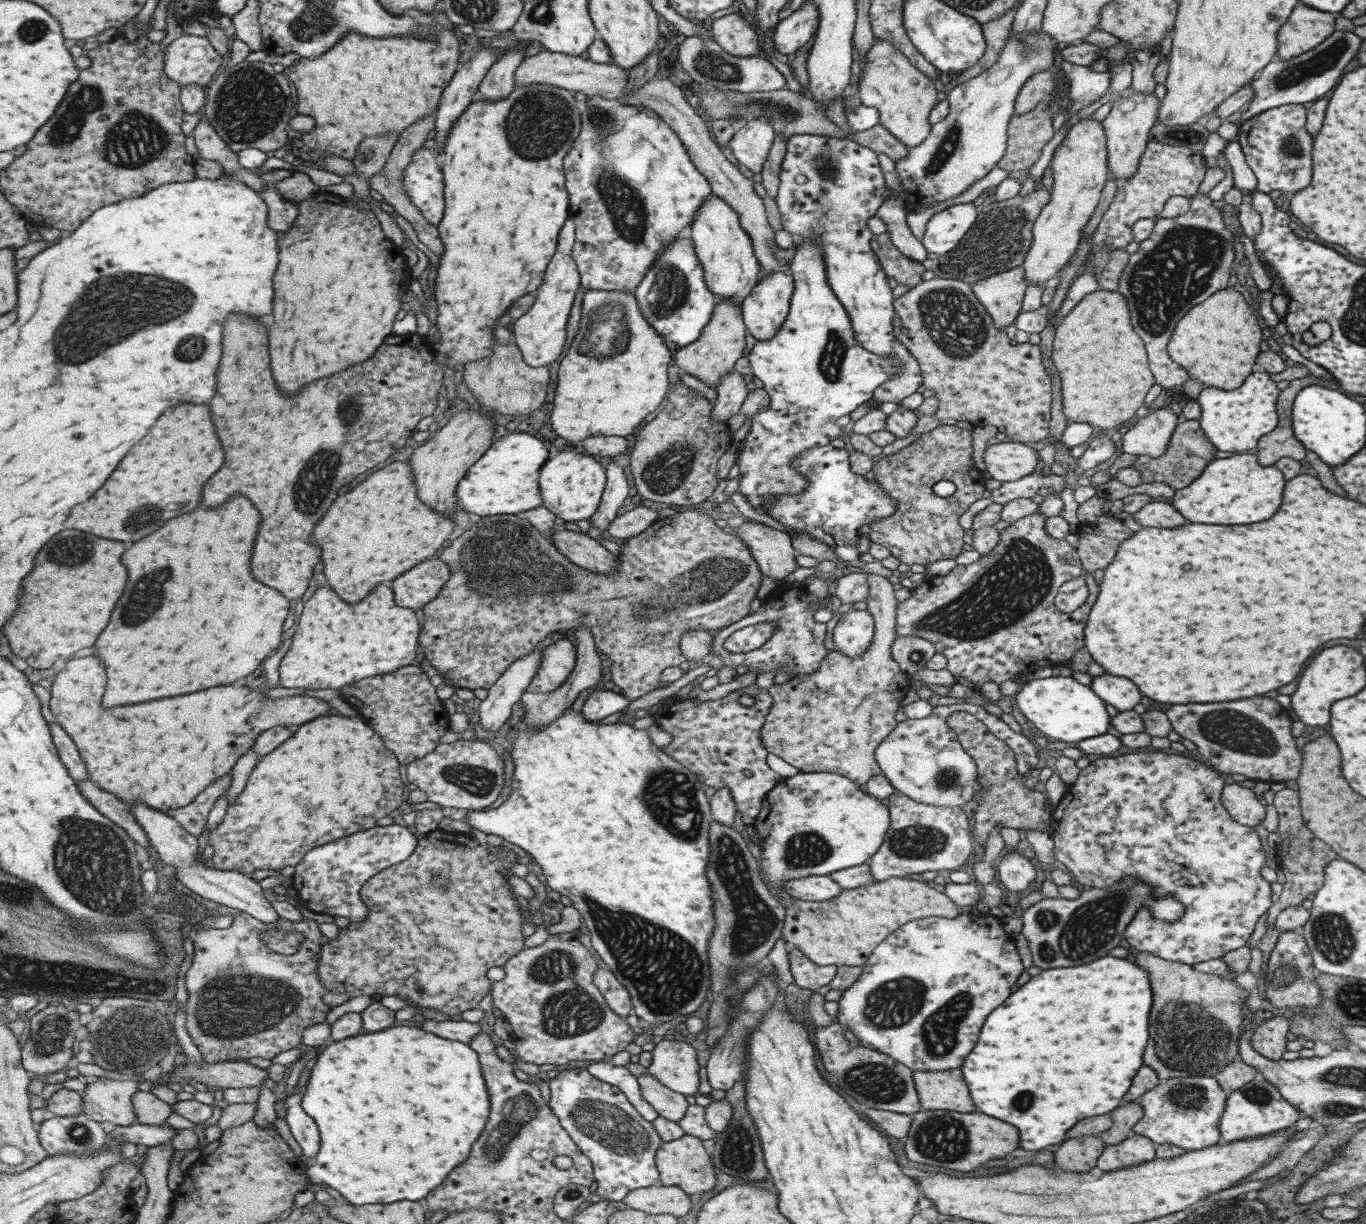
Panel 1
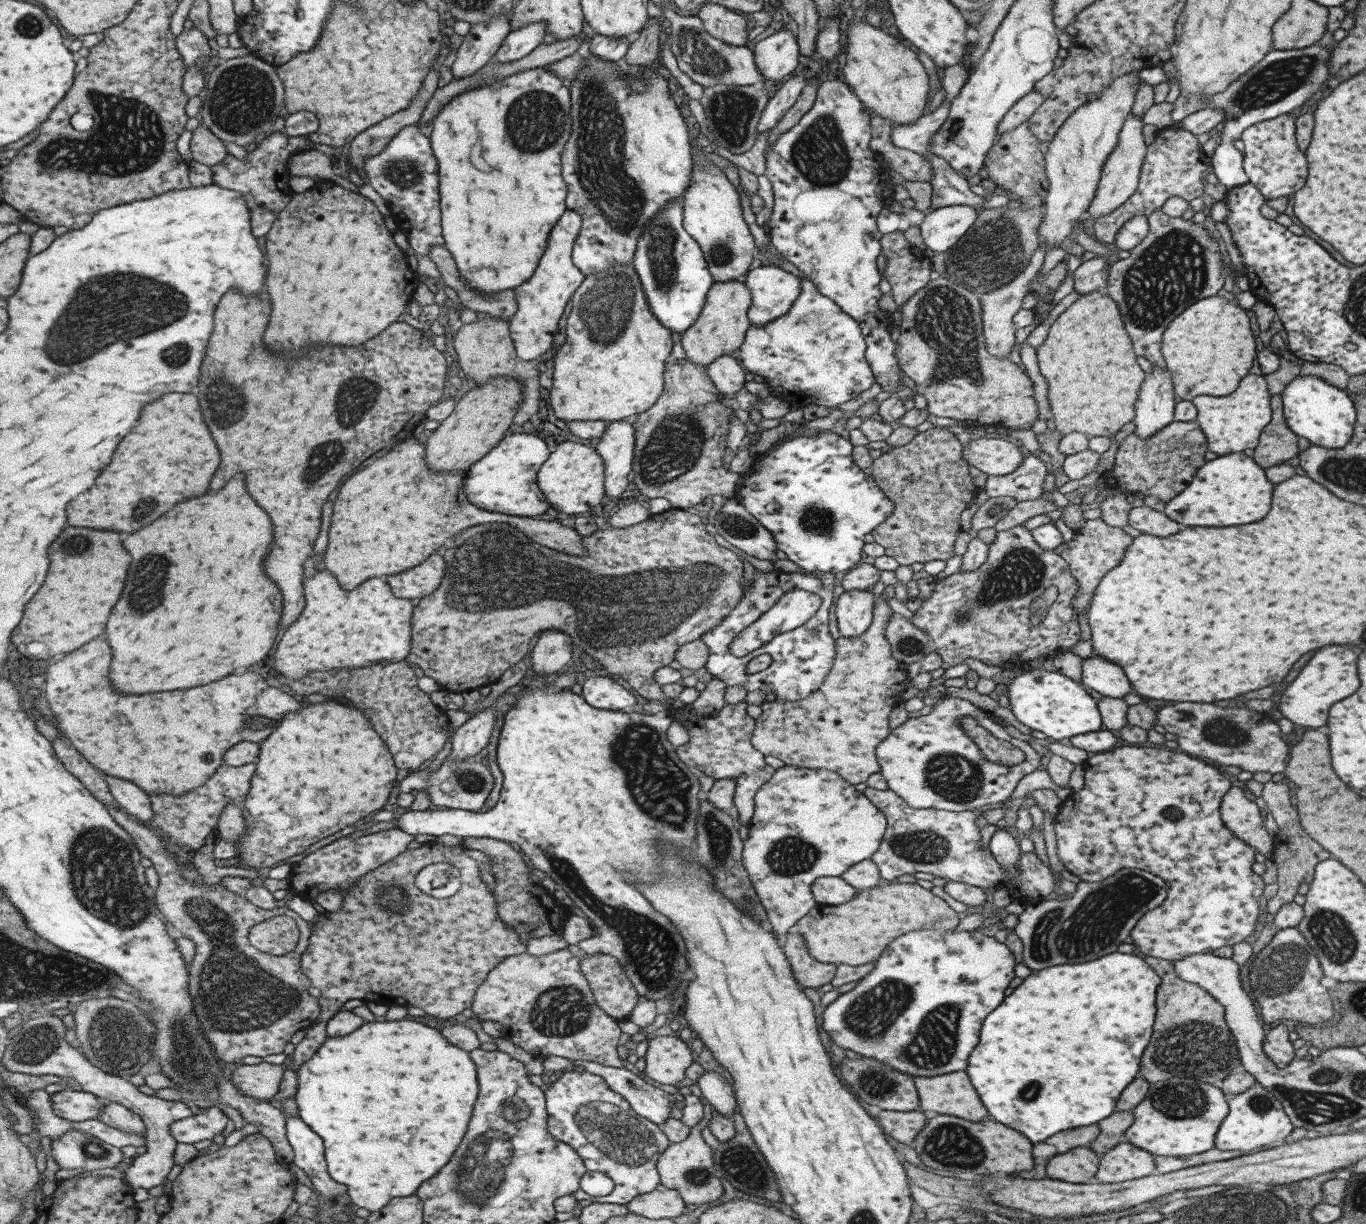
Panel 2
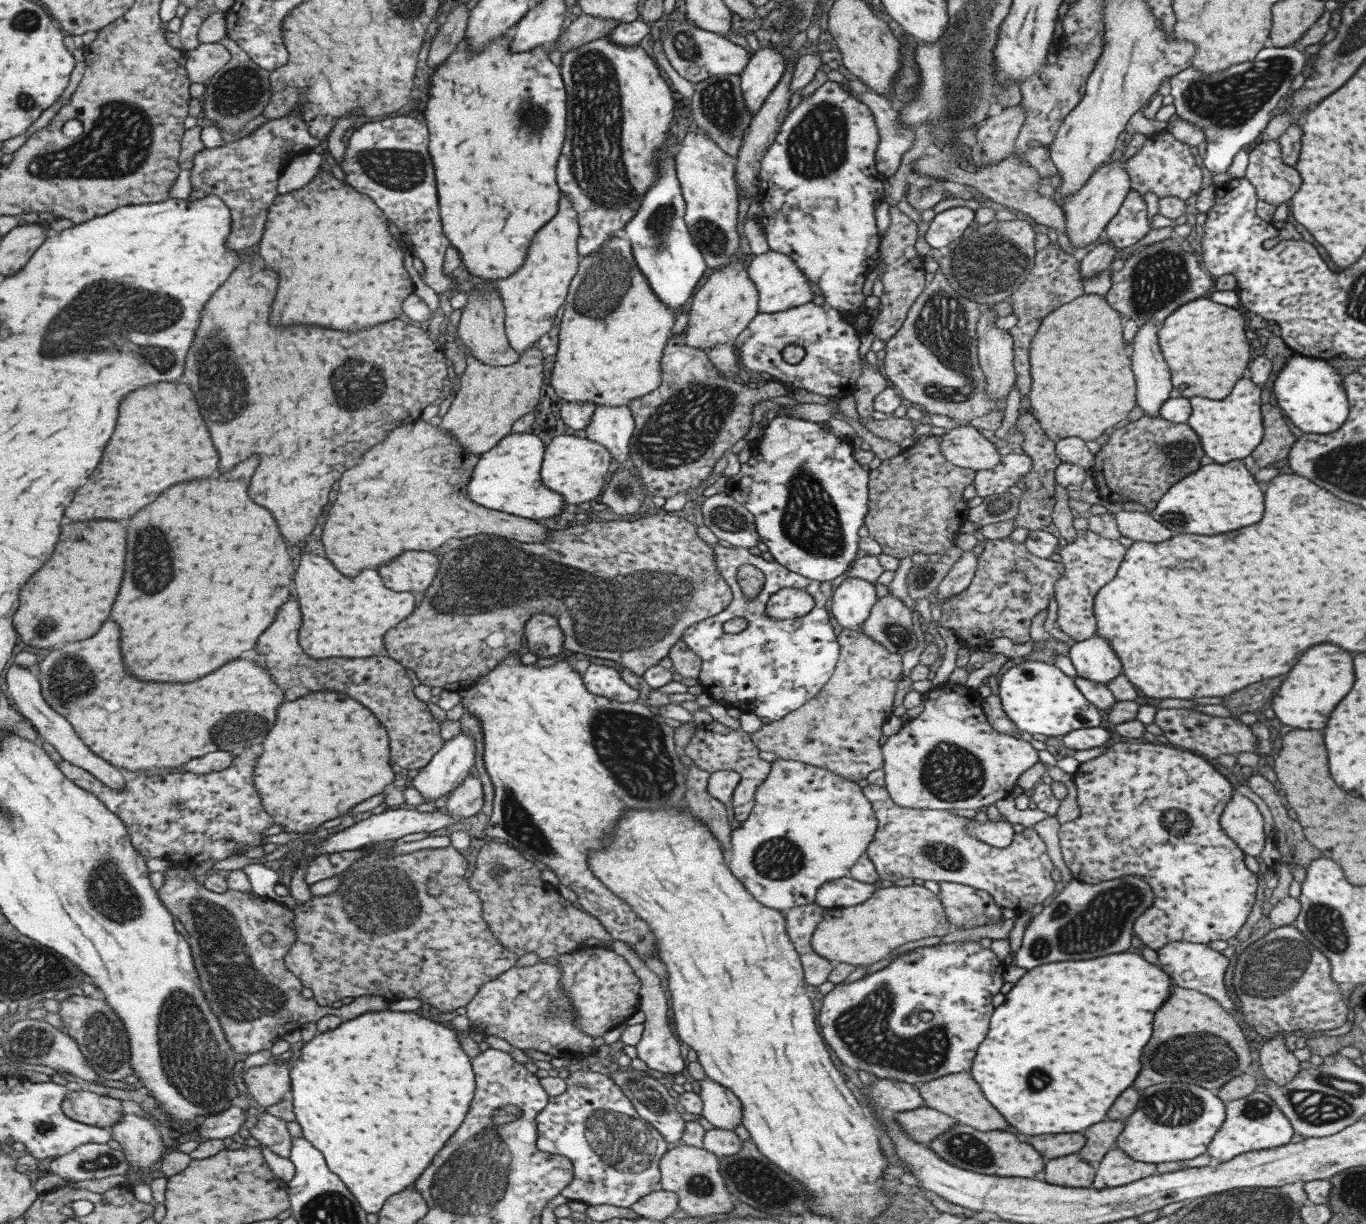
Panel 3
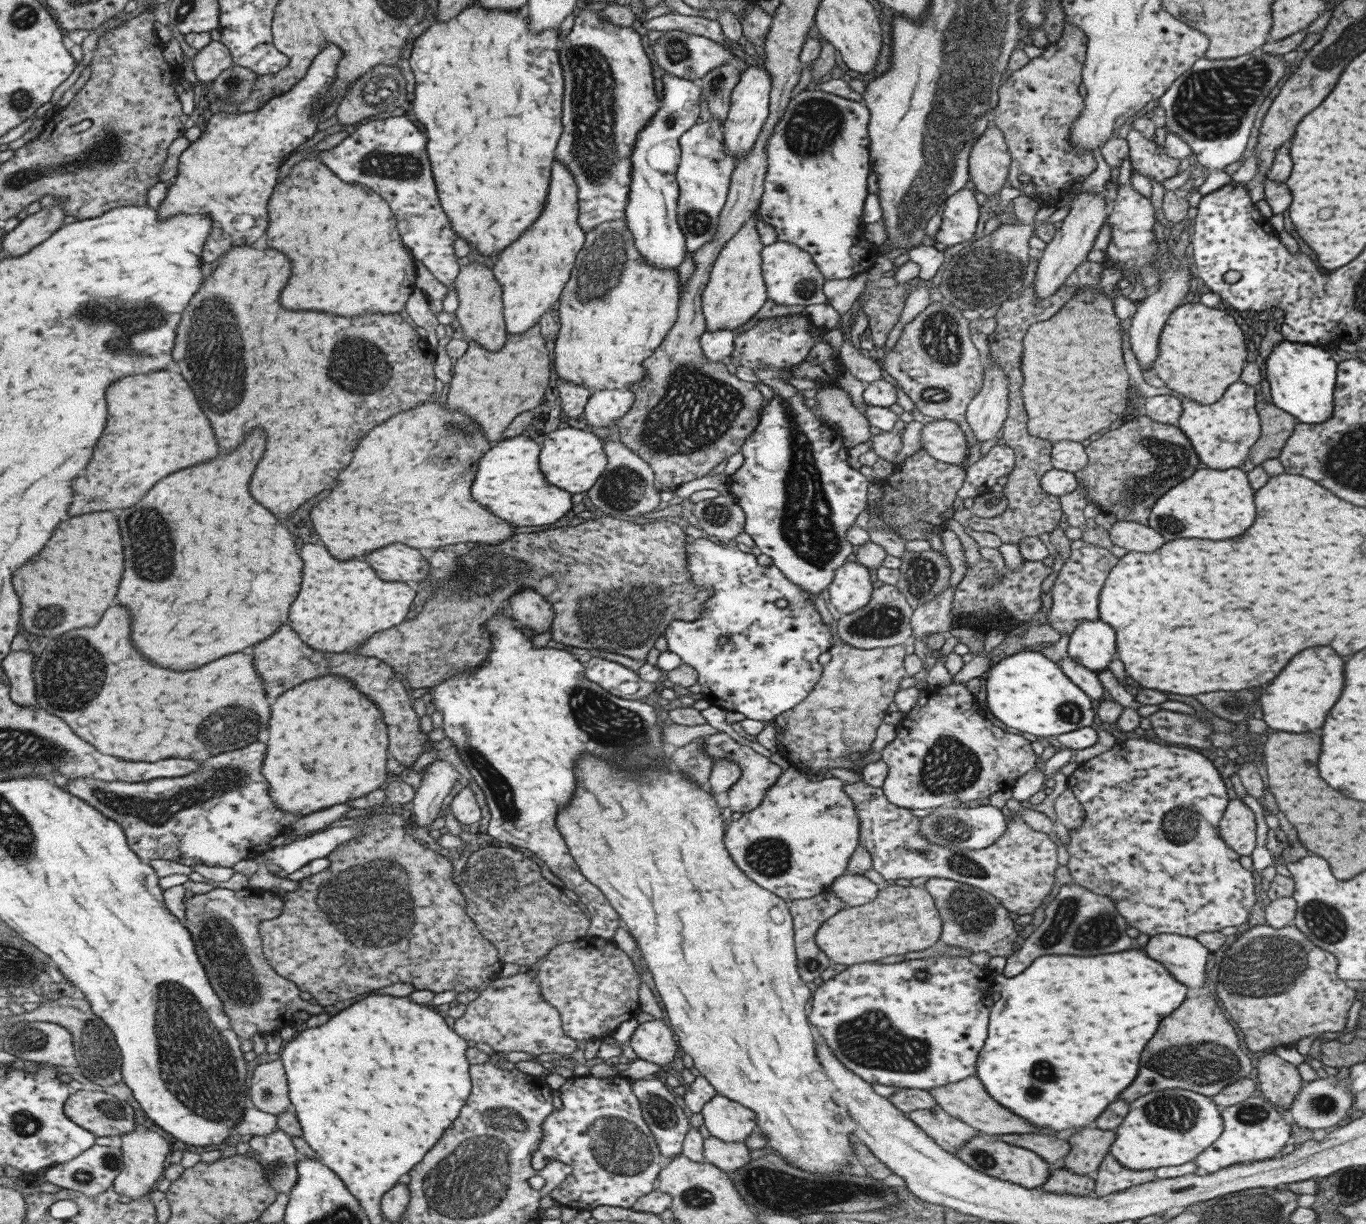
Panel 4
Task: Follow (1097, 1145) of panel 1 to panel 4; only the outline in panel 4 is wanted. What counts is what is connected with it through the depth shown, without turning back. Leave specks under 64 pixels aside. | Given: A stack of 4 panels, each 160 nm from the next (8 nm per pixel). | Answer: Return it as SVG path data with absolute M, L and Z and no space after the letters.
M1061 1166L1053 1170L1039 1188L1045 1192L1085 1196L1093 1193L1094 1179L1093 1175L1073 1174Z

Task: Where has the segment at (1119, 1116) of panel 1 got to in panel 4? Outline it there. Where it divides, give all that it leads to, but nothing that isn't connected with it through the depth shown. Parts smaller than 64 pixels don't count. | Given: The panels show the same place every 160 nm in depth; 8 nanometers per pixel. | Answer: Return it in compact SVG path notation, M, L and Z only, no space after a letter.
M1085 1128L1067 1138L1068 1151L1063 1156L1062 1168L1073 1174L1092 1175L1108 1153L1115 1138L1114 1130Z

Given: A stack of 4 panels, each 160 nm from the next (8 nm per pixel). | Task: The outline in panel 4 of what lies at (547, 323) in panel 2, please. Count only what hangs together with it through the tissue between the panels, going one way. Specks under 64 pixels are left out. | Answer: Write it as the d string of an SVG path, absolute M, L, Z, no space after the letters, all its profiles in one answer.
M553 162L551 166L551 180L545 198L543 212L539 218L509 246L502 248L493 258L492 273L502 290L502 318L506 334L523 334L538 323L539 318L558 301L559 293L568 281L573 268L576 254L582 247L585 233L578 225L577 185L569 170Z

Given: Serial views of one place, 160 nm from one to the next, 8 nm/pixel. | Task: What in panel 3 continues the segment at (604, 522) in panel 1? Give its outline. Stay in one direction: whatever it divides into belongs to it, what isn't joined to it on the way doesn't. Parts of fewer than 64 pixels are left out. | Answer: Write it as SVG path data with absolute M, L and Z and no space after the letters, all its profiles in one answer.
M597 405L584 431L585 439L604 446L610 452L612 469L623 466L634 431L628 405Z

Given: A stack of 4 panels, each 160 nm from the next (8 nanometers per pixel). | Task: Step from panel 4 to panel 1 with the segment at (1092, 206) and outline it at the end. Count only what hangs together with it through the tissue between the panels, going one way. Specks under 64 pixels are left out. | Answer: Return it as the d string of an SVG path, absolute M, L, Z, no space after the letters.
M1136 92L1127 98L1112 102L1109 113L1100 122L1106 138L1106 165L1110 178L1116 180L1118 186L1137 170L1140 156L1143 154L1148 141L1148 130L1155 122L1159 105L1153 92L1151 95Z

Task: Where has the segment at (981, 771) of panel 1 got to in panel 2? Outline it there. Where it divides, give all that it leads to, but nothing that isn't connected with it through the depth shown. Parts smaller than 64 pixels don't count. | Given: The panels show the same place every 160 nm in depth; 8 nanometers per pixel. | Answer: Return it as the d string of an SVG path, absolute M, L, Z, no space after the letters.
M961 716L958 719L958 723L964 733L971 737L979 747L984 759L1003 766L1011 766L1024 759L1024 754L1021 750L1009 742L995 738L982 726L979 726L974 718Z

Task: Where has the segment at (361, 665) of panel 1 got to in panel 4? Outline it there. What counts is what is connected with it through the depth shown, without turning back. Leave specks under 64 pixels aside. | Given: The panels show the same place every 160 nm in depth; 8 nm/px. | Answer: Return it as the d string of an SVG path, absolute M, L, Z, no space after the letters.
M305 544L303 548L303 560L307 562L307 574L303 574L303 590L299 592L299 598L295 600L295 606L291 608L291 626L295 632L303 638L311 648L321 650L320 654L354 652L373 633L387 630L392 626L403 622L412 604L415 591L411 590L403 582L383 582L375 576L375 572L369 568L369 564L359 560L347 560L341 562L333 558L323 546L317 544Z

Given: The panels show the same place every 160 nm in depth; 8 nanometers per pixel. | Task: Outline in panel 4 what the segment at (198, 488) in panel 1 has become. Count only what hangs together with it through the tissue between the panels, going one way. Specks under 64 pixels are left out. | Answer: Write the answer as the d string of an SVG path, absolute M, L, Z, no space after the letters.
M159 370L151 374L135 374L117 380L107 388L107 406L109 406L109 426L103 432L101 442L95 446L91 466L87 474L75 478L75 506L71 506L71 516L95 512L95 510L115 510L135 506L159 480L167 474L207 462L219 454L219 444L213 432L209 418L203 414L195 392L187 380L171 370Z

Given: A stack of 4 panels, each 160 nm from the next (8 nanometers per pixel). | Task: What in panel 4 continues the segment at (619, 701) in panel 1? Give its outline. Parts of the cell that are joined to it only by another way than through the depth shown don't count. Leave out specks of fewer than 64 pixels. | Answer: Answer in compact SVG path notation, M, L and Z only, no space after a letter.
M591 657L584 664L584 677L617 698L639 701L650 694L654 687L641 680L629 668L600 657Z

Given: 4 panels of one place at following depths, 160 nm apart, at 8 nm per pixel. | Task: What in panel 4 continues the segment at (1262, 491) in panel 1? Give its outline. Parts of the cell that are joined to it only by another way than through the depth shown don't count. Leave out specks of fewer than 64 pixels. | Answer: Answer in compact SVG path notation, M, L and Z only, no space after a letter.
M1207 467L1195 469L1189 478L1185 478L1160 496L1150 509L1147 525L1165 542L1177 538L1233 538L1243 534L1255 518L1253 492L1247 484L1245 472L1241 472L1239 468L1229 468L1225 472Z

